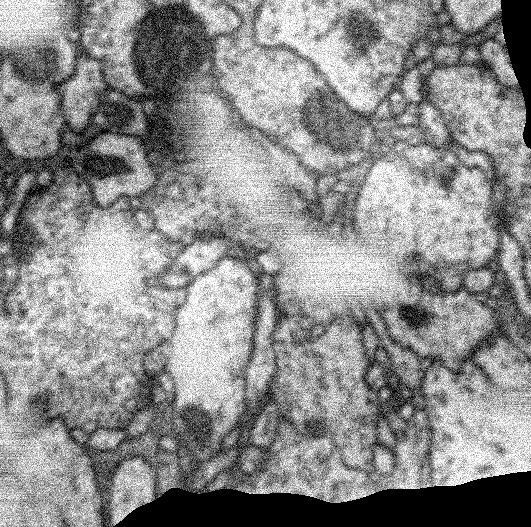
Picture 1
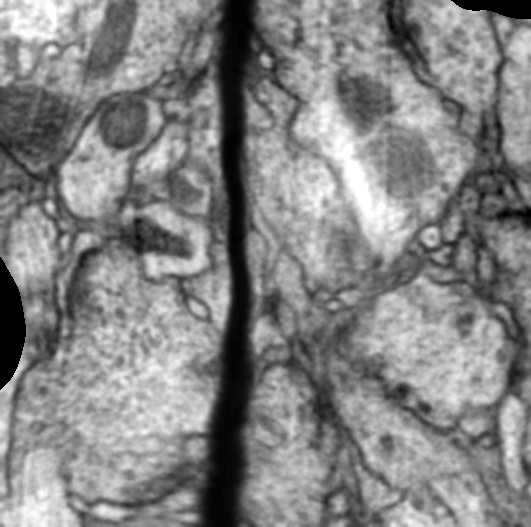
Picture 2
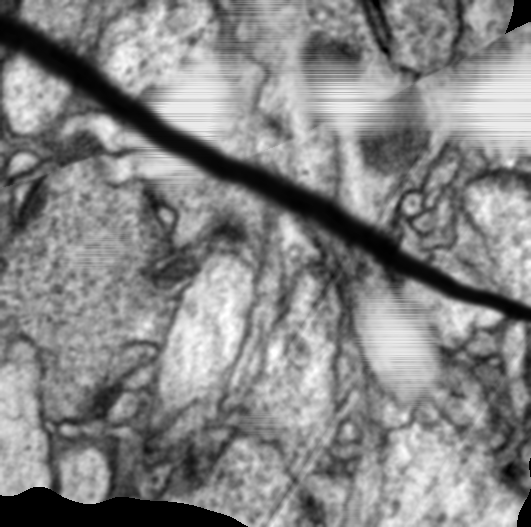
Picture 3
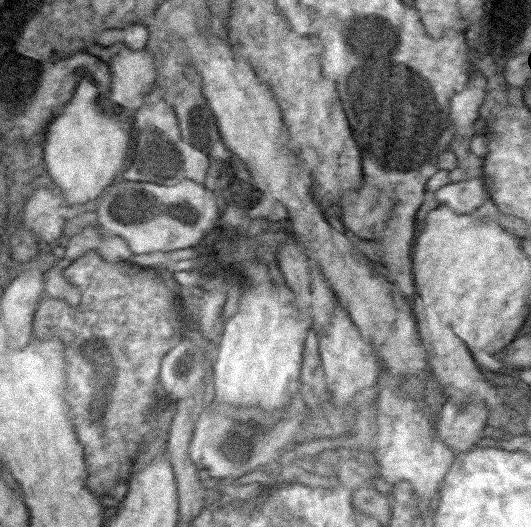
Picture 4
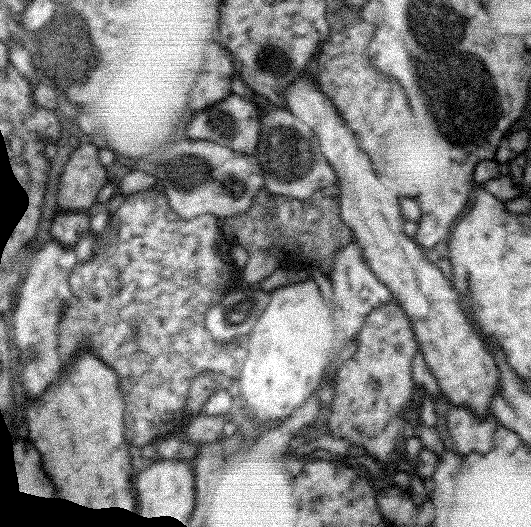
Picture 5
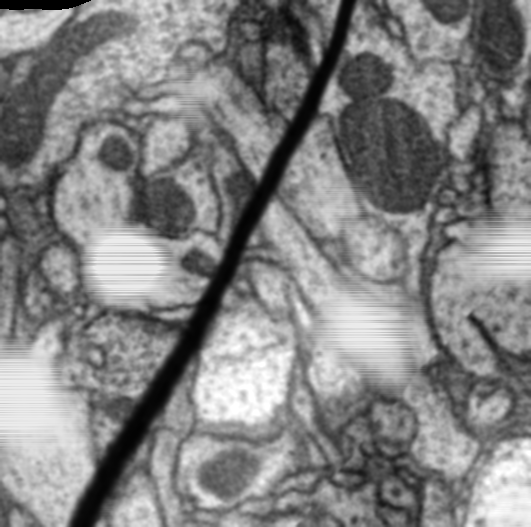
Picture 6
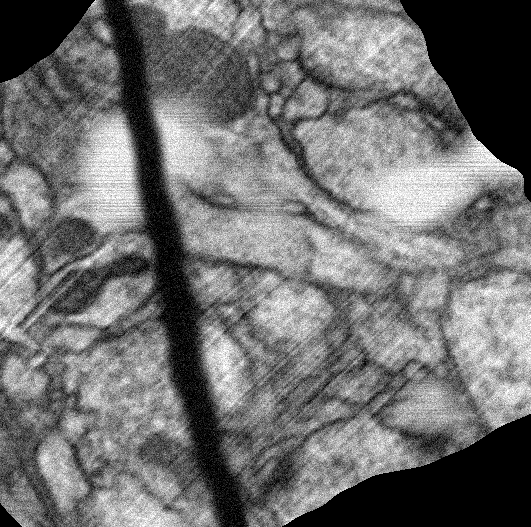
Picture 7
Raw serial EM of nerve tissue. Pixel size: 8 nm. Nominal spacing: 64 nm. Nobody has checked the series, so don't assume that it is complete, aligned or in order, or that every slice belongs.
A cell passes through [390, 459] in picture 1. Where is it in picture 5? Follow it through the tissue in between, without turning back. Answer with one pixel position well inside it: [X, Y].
[398, 508]

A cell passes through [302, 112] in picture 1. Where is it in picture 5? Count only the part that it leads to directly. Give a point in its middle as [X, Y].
[374, 107]

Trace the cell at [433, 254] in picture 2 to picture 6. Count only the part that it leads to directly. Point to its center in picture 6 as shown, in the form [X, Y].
[472, 233]

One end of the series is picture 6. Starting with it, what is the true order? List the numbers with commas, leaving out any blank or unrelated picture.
6, 4, 7, 5, 3, 2, 1

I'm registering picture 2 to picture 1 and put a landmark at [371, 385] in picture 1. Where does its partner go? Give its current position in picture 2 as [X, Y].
[331, 507]

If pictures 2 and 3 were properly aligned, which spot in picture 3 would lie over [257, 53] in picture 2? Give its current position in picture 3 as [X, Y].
[235, 26]

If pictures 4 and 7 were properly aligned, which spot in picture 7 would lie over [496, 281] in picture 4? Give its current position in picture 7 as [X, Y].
[397, 145]

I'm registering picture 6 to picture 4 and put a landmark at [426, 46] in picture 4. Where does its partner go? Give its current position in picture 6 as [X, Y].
[418, 81]

